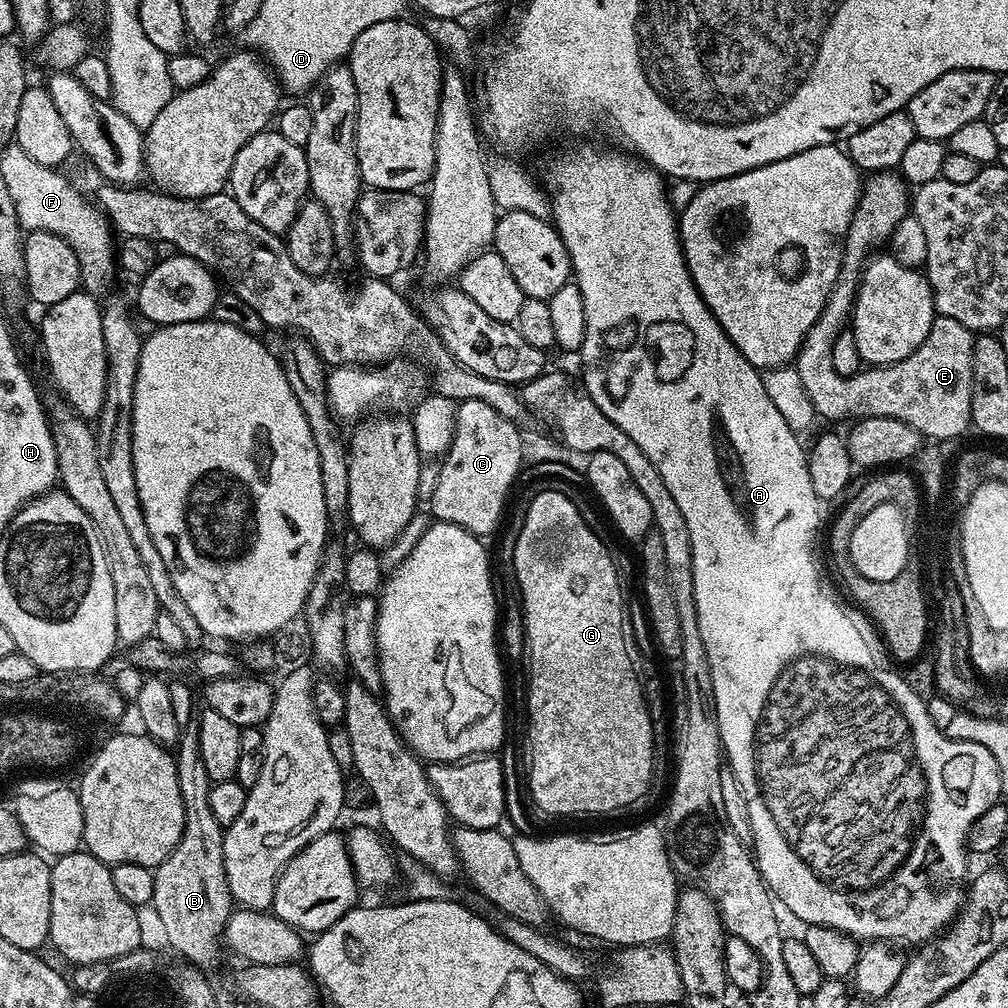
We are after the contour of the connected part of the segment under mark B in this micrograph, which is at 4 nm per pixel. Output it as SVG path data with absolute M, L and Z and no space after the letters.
M196 716L181 725L180 737L176 743L175 751L177 750L177 752L174 752L174 759L179 793L182 794L183 832L175 850L154 870L154 898L151 904L156 908L161 921L165 924L169 947L194 963L191 965L203 968L202 966L212 965L219 958L220 948L222 952L223 930L225 922L233 911L234 901L225 876L224 828L210 809L209 790L212 781L206 772L206 766L203 765L201 747L198 746L200 725L200 719Z

